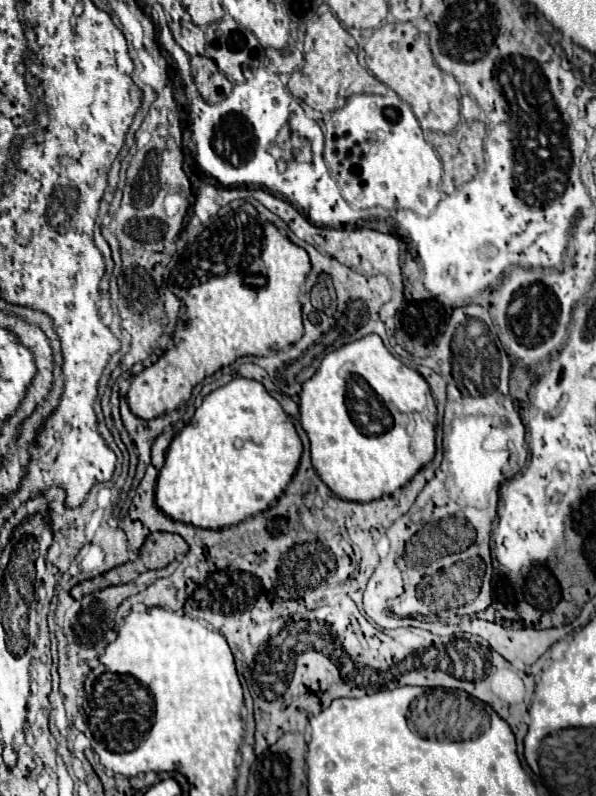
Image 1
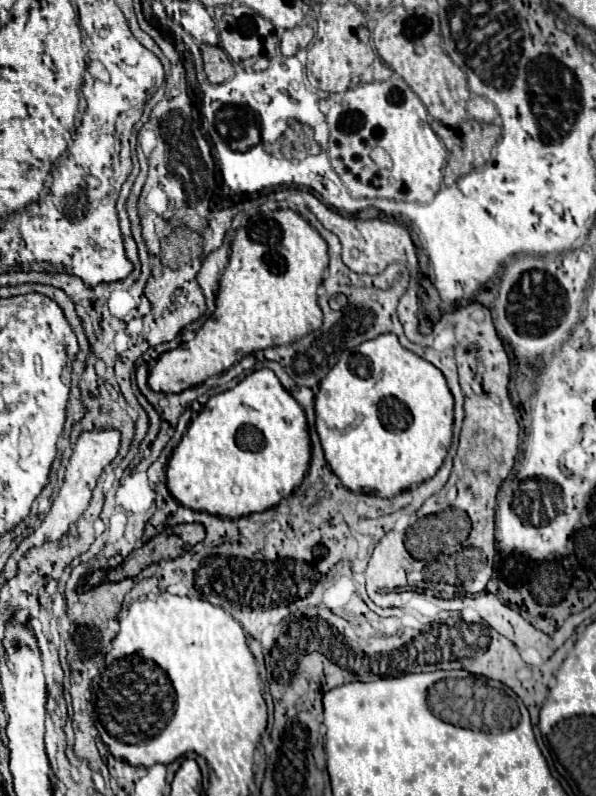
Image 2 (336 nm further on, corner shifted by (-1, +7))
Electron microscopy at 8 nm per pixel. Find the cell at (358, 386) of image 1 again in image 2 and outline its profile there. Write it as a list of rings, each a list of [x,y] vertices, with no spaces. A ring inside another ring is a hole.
[[[394,333],[378,335],[376,339],[370,339],[370,341],[362,343],[356,351],[350,351],[350,355],[342,353],[338,365],[334,369],[330,369],[330,373],[322,379],[320,391],[316,395],[316,429],[318,429],[318,435],[320,435],[322,447],[324,447],[326,461],[332,467],[332,471],[340,477],[340,481],[346,489],[350,489],[350,491],[368,491],[368,493],[374,493],[374,495],[386,497],[386,499],[396,497],[398,493],[406,491],[410,485],[422,483],[422,481],[436,475],[436,471],[442,467],[444,457],[446,457],[446,453],[452,445],[452,425],[454,425],[454,397],[452,397],[452,393],[446,385],[446,379],[444,379],[442,371],[438,367],[434,367],[432,363],[428,363],[426,359],[422,359],[416,353],[402,347]]]

